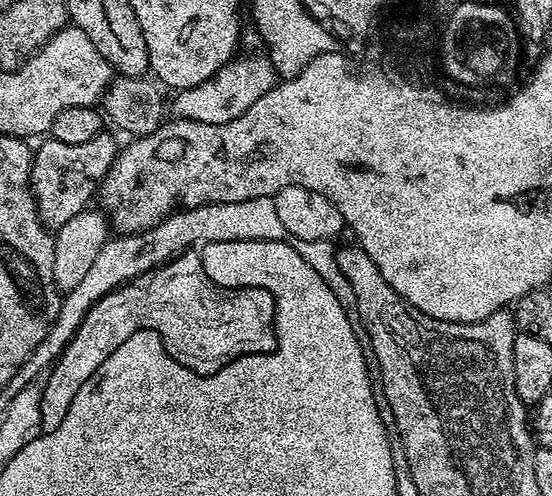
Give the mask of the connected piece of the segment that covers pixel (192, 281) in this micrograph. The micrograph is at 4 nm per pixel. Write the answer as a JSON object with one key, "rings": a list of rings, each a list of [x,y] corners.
{"rings":[[[188,250],[175,257],[167,266],[153,271],[151,274],[133,280],[106,294],[86,314],[82,326],[72,336],[72,341],[64,348],[64,353],[51,365],[47,373],[48,381],[43,381],[44,397],[42,398],[42,429],[53,432],[62,426],[62,418],[66,418],[66,410],[70,410],[70,402],[74,402],[74,394],[82,390],[82,382],[86,382],[96,373],[98,366],[130,338],[130,334],[138,334],[138,330],[157,332],[164,338],[164,346],[168,355],[179,364],[186,366],[200,376],[208,376],[226,366],[231,360],[243,356],[262,356],[271,352],[276,346],[276,303],[266,290],[261,288],[219,288],[202,270],[199,251]]]}

